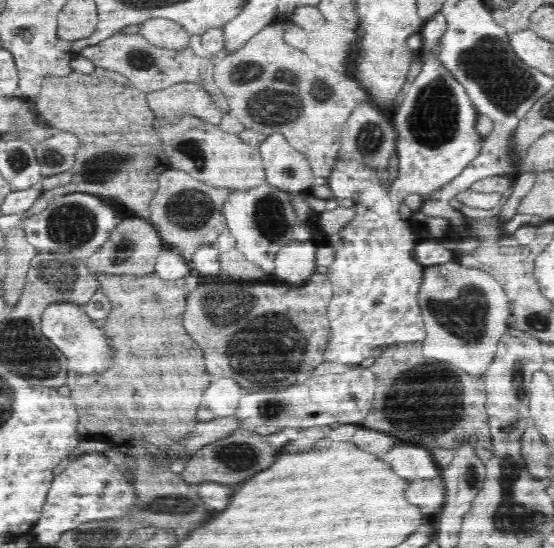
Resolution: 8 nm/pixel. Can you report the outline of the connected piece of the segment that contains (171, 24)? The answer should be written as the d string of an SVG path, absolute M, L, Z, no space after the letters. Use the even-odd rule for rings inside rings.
M154 18L138 24L139 34L152 45L164 49L181 50L188 47L190 34L175 21L166 18Z

